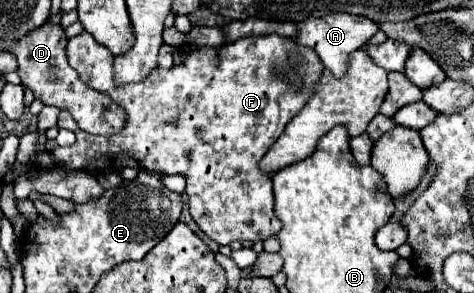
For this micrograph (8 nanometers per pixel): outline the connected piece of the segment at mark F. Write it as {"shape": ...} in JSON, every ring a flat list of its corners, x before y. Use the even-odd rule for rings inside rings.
{"shape":[[81,32,79,36,71,38,67,44,67,58,69,64,77,70,81,82,89,88,107,94,117,106,125,110,125,126,119,134,113,136,93,136,75,124,69,112,59,114,59,128,67,128,75,132,77,140,73,146,57,148,55,152,43,152,35,156,35,170,87,170,91,174,103,172,119,172,123,168,137,168,137,170,151,170,161,174,183,174,187,178,187,196,189,196,189,214,195,224,217,244,229,244,233,240,267,240,269,236,277,236,283,228,281,220,273,212,273,186,263,172,259,172,259,160,265,152,275,144,275,140,283,134,285,126,291,118,303,108,307,98,313,94,313,86,323,72,321,60,315,56,311,48,303,48,293,44,291,38,283,38,277,34,267,36,249,36,239,38,233,44,225,44,219,48,187,48,183,50,183,64,173,66,171,70,155,68,145,82,127,84,123,88,115,88,111,68,113,56,95,42,89,32],[299,50,303,56,301,64,289,64,289,52],[279,64,285,70,297,68,301,78,301,90,293,90,289,80,295,72,283,78,273,74,273,66]]}

